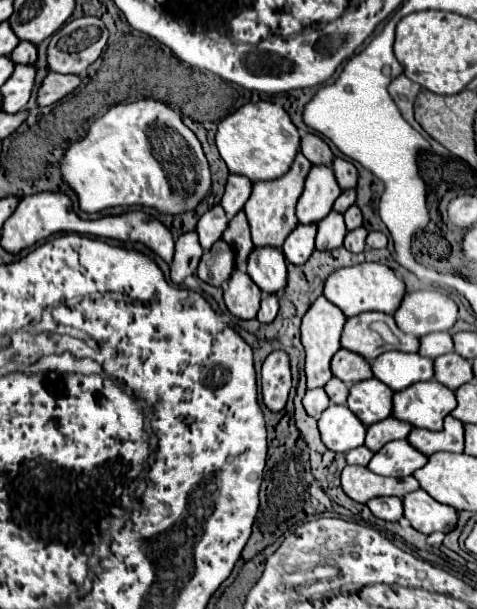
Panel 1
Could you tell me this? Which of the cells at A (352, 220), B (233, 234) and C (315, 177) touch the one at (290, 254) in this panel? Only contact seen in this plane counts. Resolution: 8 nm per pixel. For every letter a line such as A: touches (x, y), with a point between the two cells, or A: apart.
A: apart
B: apart
C: touches (307, 224)

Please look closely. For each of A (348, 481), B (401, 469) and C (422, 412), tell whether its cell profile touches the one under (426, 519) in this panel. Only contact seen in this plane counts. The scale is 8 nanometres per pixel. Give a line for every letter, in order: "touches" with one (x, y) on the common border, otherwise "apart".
A: touches (410, 492)
B: apart
C: apart

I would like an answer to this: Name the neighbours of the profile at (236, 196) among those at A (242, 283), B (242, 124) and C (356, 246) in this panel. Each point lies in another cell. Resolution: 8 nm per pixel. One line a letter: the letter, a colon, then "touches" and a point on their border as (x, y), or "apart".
A: apart
B: touches (242, 175)
C: apart

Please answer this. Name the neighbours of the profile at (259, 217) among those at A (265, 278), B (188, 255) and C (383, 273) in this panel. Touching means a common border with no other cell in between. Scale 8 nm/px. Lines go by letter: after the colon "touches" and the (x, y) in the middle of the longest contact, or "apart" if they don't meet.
A: touches (268, 246)
B: apart
C: apart

